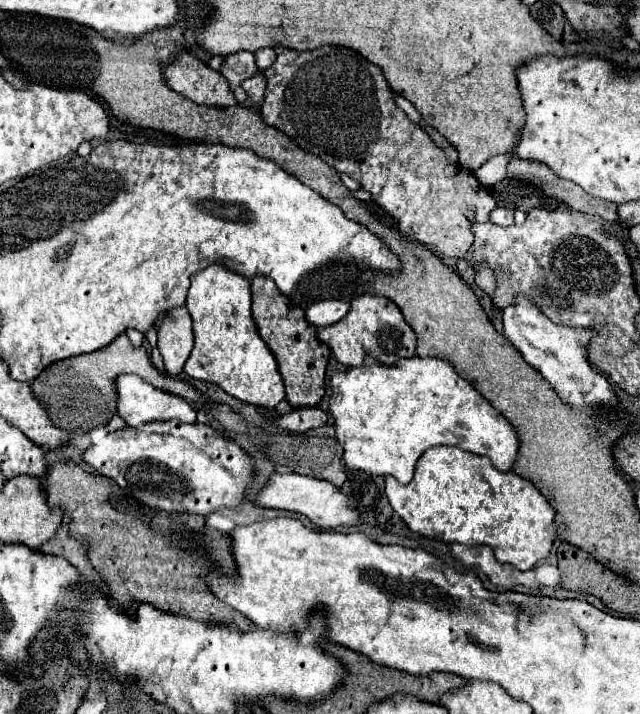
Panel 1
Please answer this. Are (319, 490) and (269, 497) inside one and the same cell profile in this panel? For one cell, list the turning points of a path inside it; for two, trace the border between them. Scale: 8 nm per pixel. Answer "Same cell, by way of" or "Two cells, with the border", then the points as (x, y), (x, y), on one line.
Same cell, by way of (294, 494)

